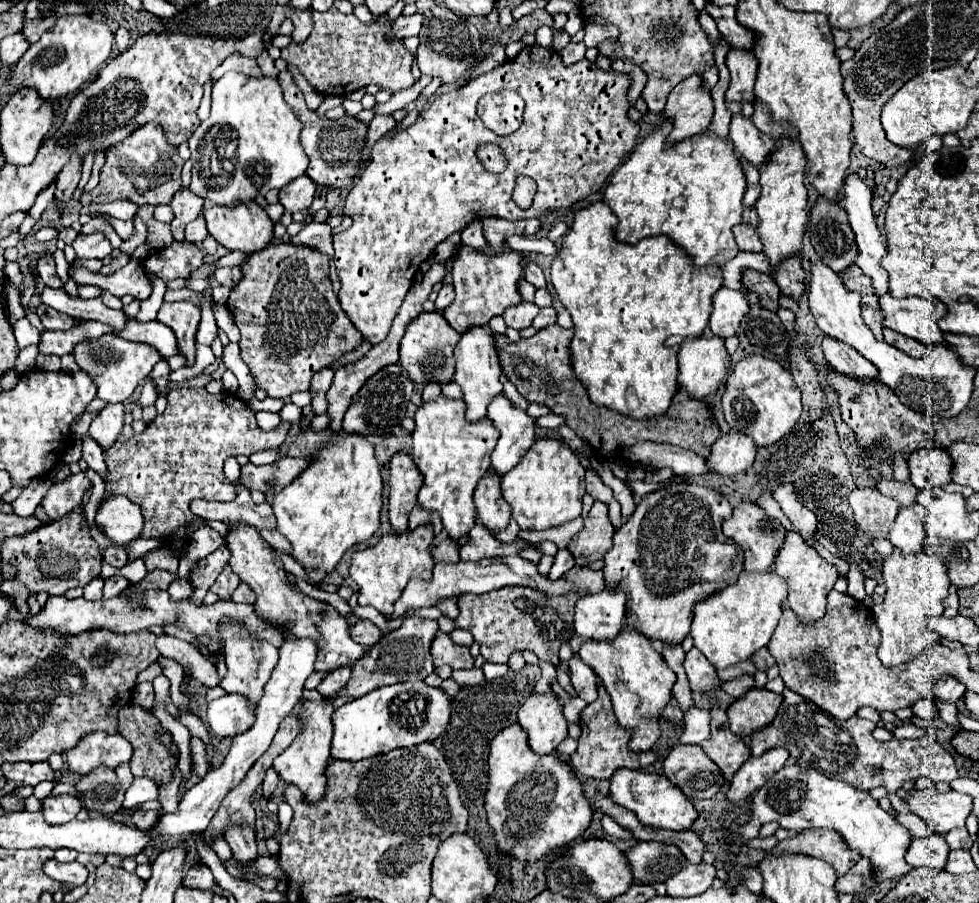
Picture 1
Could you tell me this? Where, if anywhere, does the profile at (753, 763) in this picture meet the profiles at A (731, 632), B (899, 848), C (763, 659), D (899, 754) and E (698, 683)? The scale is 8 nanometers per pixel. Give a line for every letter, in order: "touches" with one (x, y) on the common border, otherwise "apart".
A: apart
B: touches (763, 784)
C: apart
D: touches (772, 748)
E: apart

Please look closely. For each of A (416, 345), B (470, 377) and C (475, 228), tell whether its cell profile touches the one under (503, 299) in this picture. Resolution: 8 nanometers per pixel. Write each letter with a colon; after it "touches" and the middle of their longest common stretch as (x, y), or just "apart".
A: touches (450, 324)
B: touches (473, 327)
C: touches (471, 246)

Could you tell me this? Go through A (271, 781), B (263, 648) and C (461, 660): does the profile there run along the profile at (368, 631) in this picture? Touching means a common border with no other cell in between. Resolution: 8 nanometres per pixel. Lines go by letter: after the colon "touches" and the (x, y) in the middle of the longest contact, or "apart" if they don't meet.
A: apart
B: apart
C: apart

